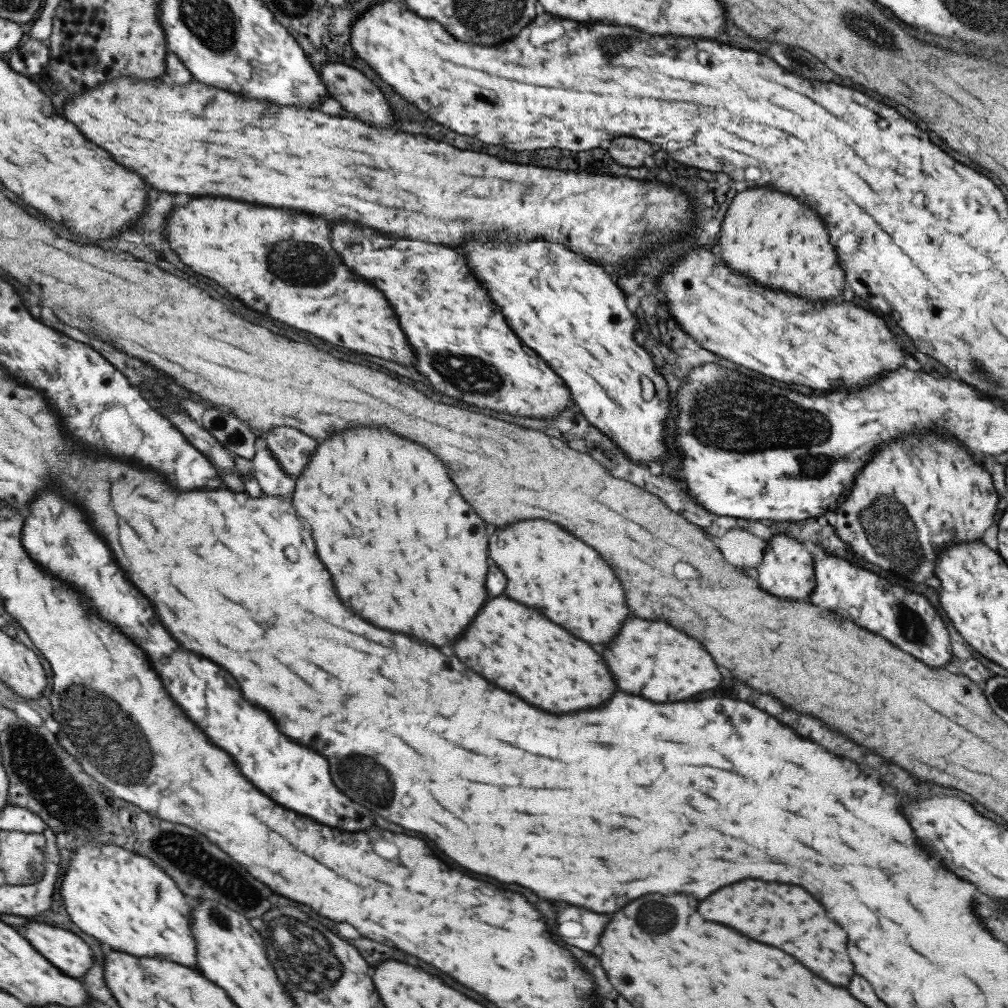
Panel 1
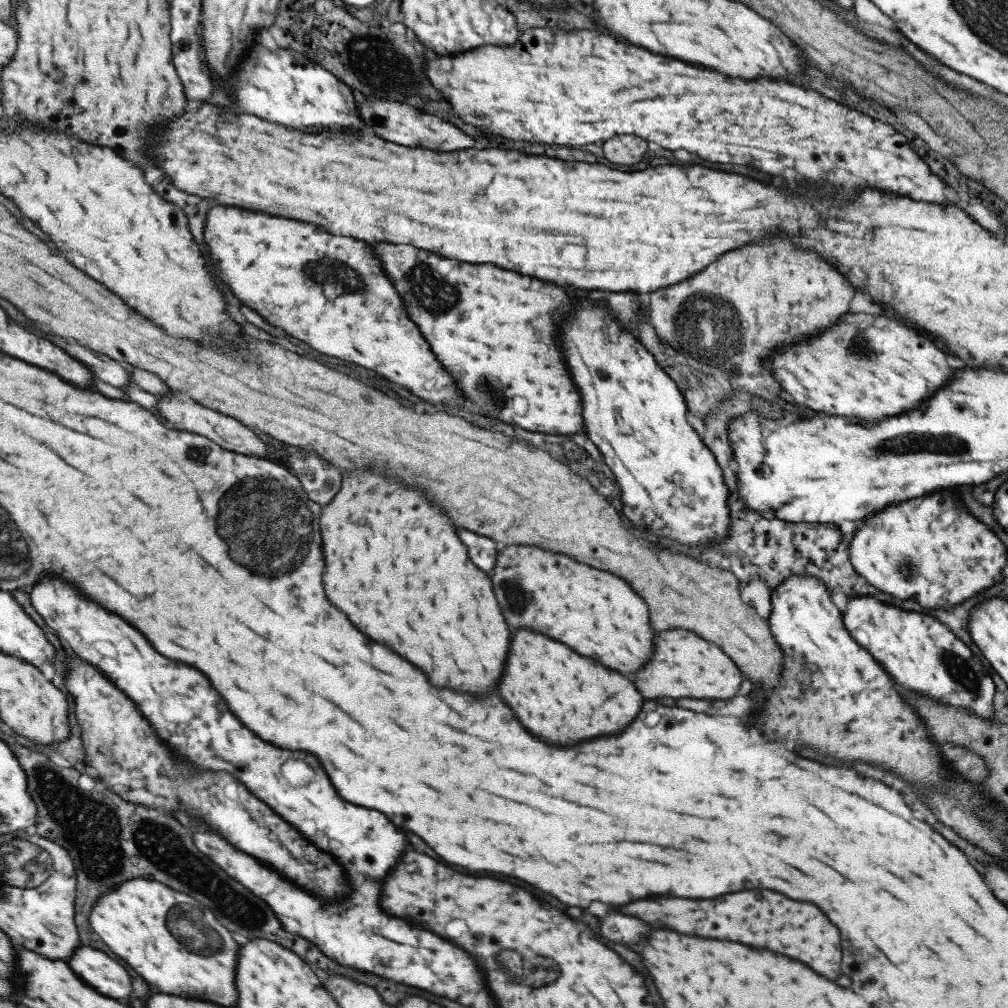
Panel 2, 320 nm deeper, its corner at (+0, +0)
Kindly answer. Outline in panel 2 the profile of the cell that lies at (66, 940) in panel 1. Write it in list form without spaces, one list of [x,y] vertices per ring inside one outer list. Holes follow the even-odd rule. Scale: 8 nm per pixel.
[[[80,946],[77,954],[70,958],[71,968],[75,968],[74,971],[83,980],[87,980],[87,984],[99,988],[99,992],[103,992],[105,996],[117,1000],[128,999],[133,992],[133,982],[125,966],[101,950],[82,946],[83,948]]]

